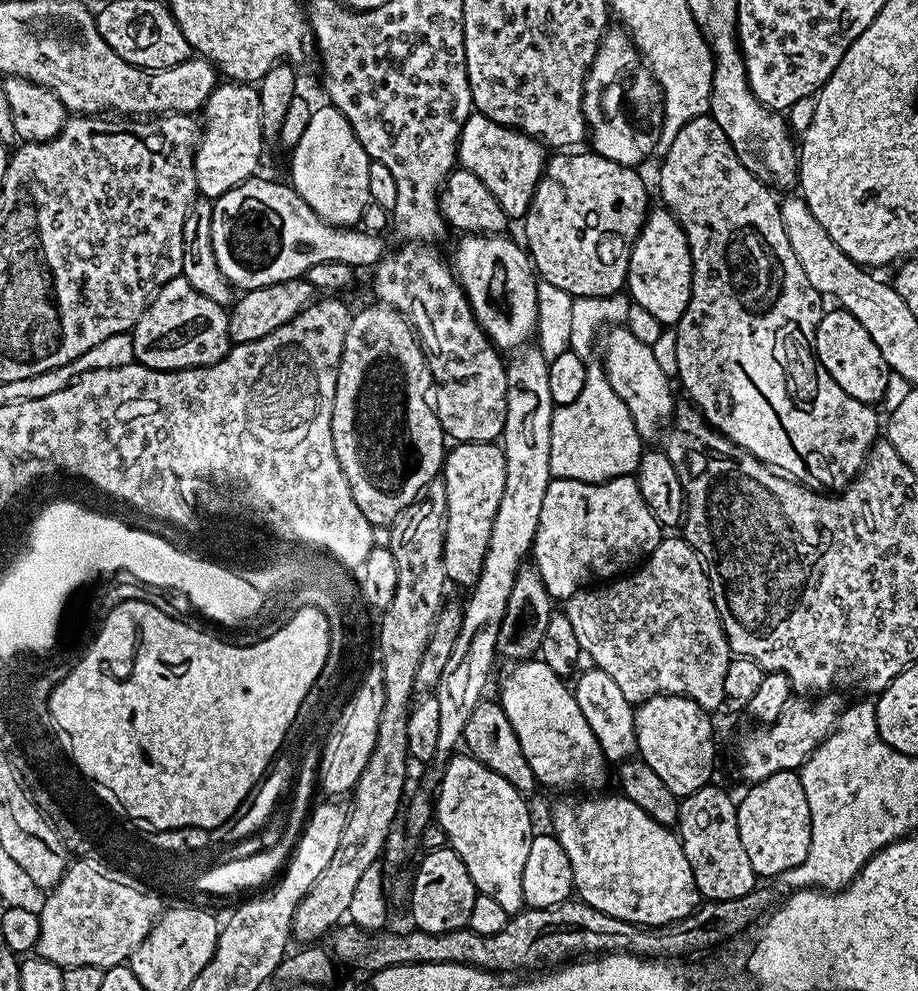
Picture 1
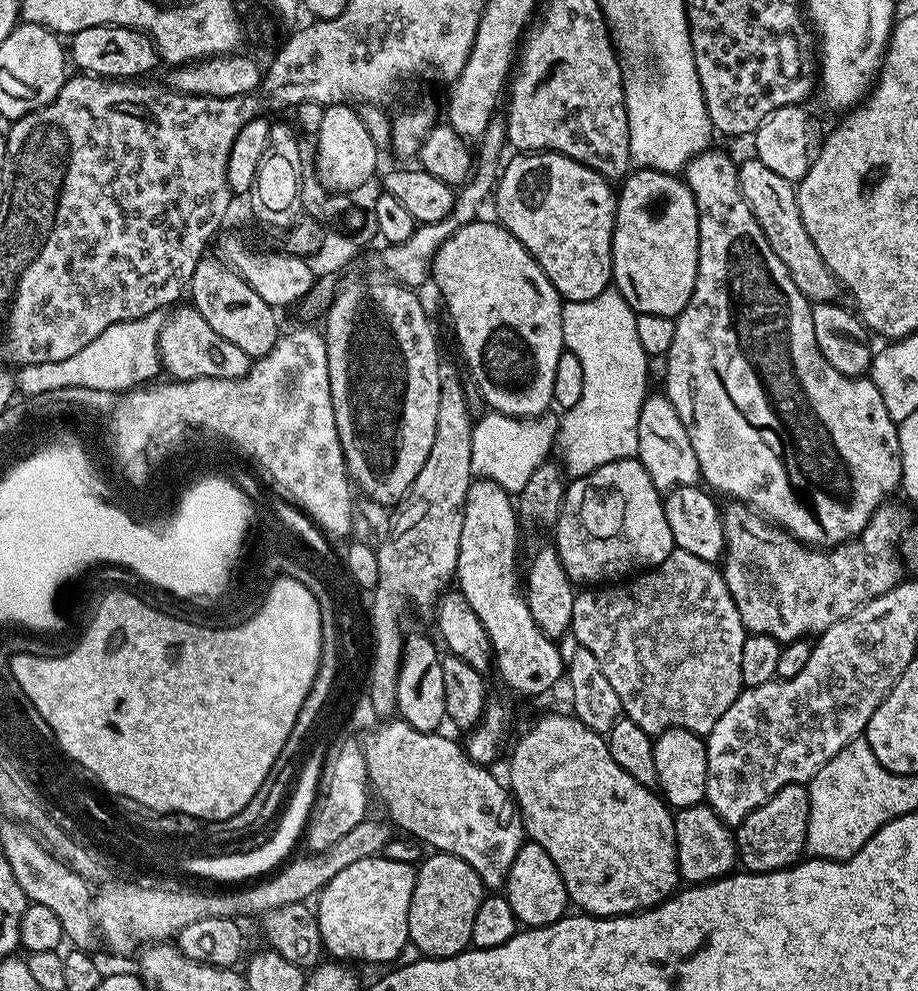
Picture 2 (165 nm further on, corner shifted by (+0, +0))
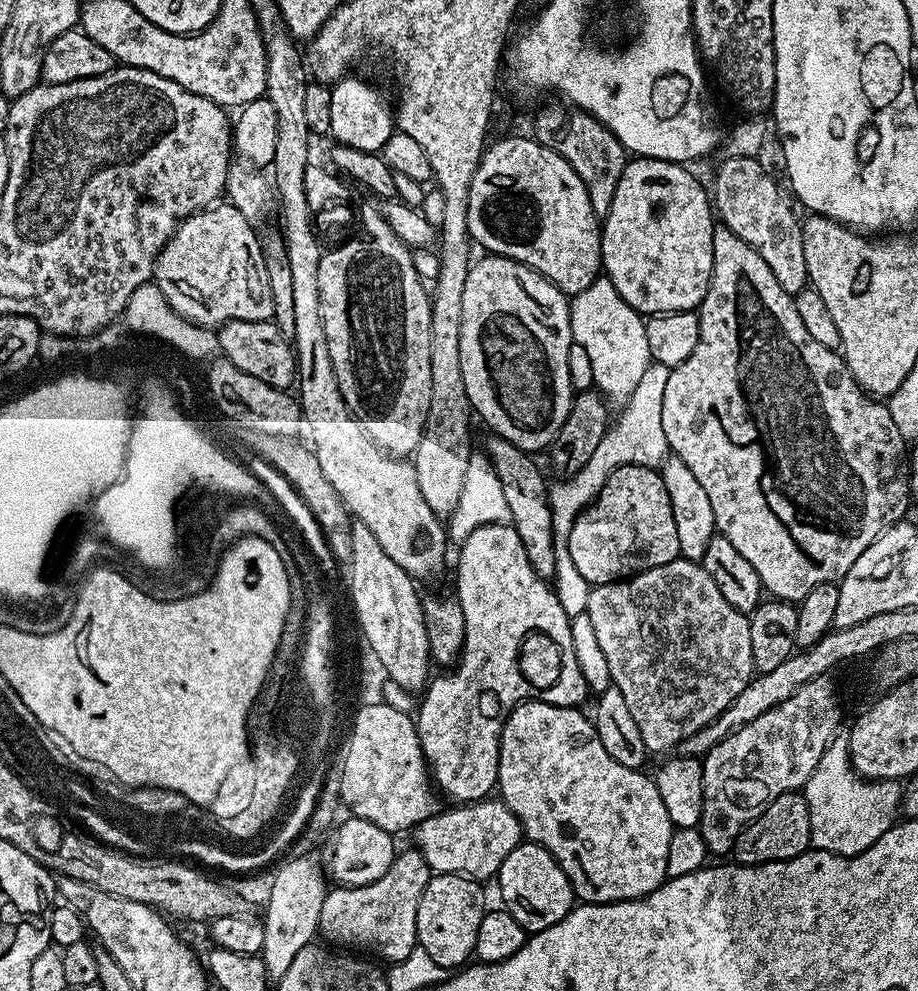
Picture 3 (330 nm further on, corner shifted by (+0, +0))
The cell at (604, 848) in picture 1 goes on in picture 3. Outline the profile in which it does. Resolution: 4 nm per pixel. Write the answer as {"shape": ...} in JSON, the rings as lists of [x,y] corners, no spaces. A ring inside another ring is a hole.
{"shape":[[[525,700],[516,705],[516,709],[506,718],[504,729],[500,731],[500,757],[498,758],[498,785],[499,799],[520,819],[523,835],[533,844],[540,844],[551,856],[556,859],[558,866],[566,874],[570,882],[575,899],[585,904],[616,904],[620,900],[641,900],[649,896],[658,886],[669,879],[666,870],[666,854],[670,854],[670,838],[674,825],[670,822],[670,814],[666,814],[666,805],[662,802],[662,794],[658,794],[658,786],[647,771],[639,768],[627,768],[622,762],[614,762],[610,754],[606,754],[606,746],[602,746],[602,738],[598,738],[595,723],[580,713],[579,707],[559,708],[541,700]]]}

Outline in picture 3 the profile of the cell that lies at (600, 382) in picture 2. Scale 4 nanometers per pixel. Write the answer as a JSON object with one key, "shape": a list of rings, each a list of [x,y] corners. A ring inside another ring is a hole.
{"shape":[[[607,275],[596,277],[586,290],[571,297],[568,305],[572,343],[586,350],[590,358],[590,370],[594,374],[594,388],[609,405],[627,404],[634,394],[642,374],[646,374],[649,364],[653,363],[650,345],[646,342],[646,320],[639,312],[618,294],[614,282]]]}

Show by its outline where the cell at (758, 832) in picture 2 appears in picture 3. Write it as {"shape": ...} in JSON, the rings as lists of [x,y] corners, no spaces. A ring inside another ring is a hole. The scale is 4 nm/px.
{"shape":[[[803,791],[787,792],[774,802],[770,802],[736,837],[734,860],[737,864],[769,864],[779,860],[789,860],[809,851],[810,838],[810,806],[806,802]]]}

